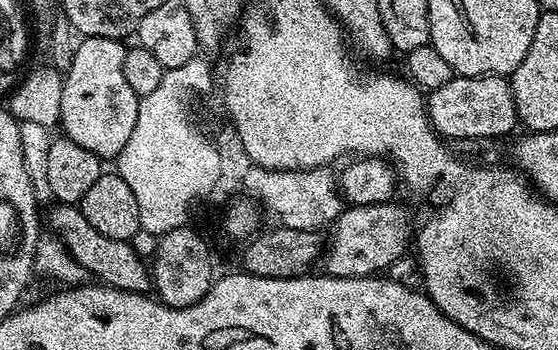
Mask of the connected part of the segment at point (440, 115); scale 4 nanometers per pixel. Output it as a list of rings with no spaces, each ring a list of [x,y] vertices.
[[[456,75],[426,96],[431,126],[444,140],[499,139],[520,126],[510,78],[502,75]]]

